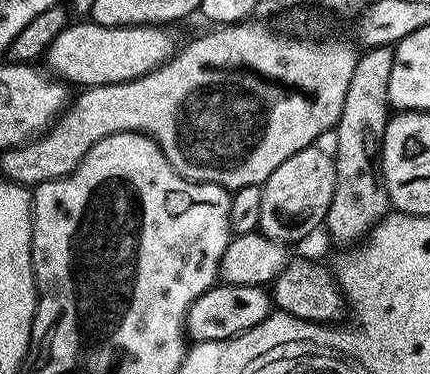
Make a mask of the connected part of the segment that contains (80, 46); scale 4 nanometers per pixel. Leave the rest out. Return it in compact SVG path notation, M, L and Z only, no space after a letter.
M94 21L86 22L72 22L64 27L45 52L45 60L52 67L50 70L71 85L83 83L79 85L89 88L136 79L167 62L177 47L167 32L170 30L163 25L102 27Z

